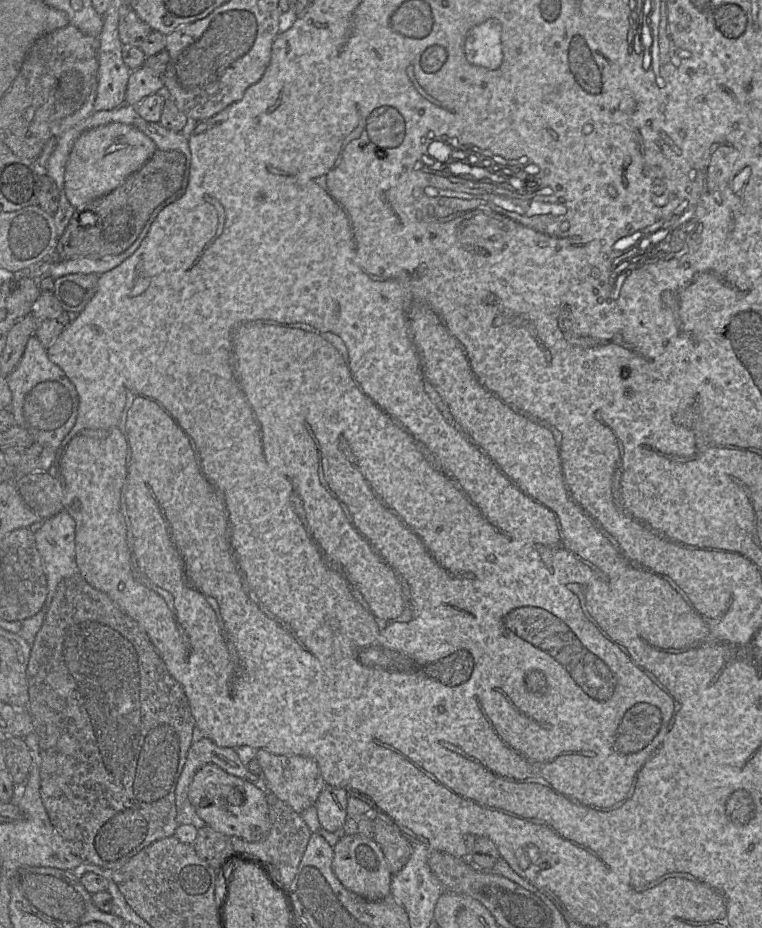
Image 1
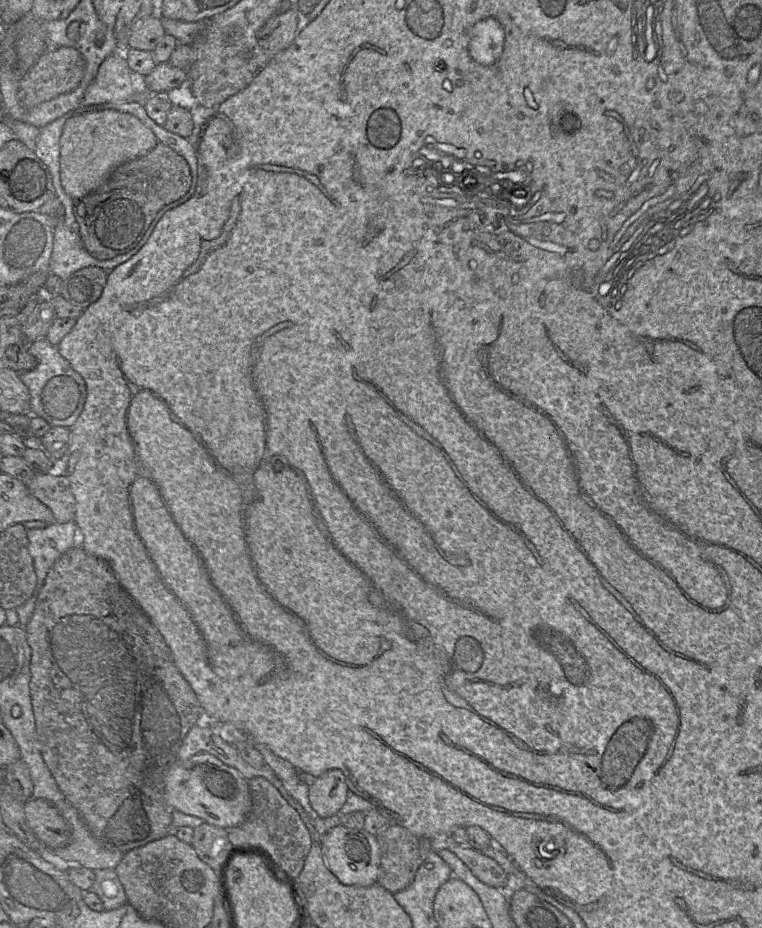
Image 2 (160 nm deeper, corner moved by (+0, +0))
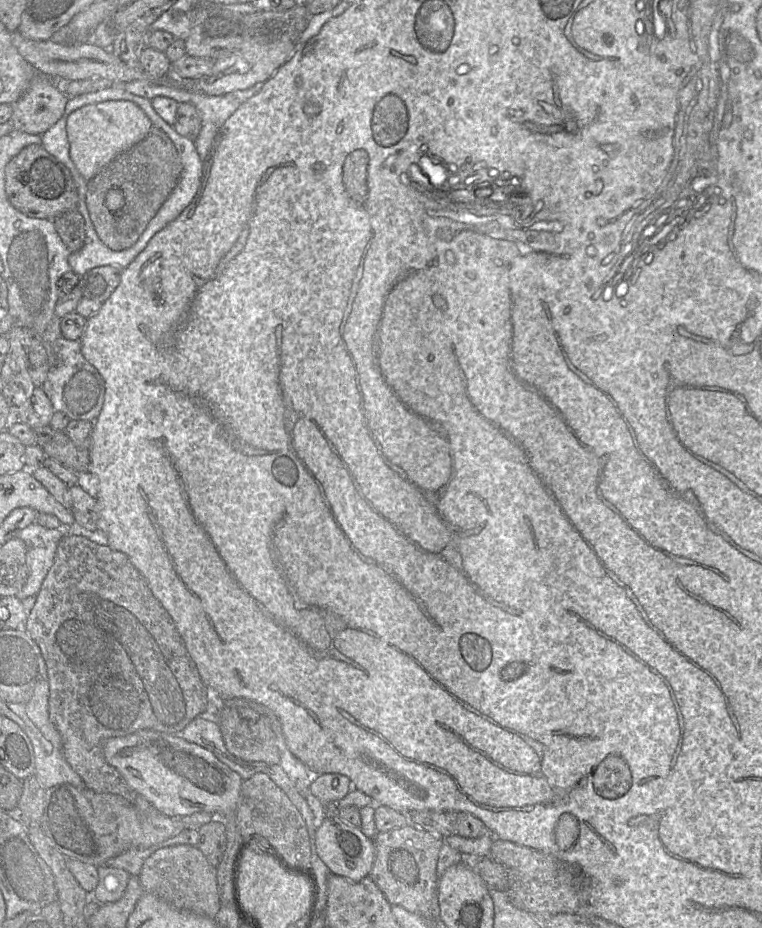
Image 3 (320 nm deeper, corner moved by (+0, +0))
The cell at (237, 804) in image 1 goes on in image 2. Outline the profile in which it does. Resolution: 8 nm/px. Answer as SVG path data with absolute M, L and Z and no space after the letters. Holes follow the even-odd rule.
M208 753L196 754L187 760L173 762L165 775L164 797L171 809L196 816L207 824L224 829L241 824L252 807L248 780L236 769Z

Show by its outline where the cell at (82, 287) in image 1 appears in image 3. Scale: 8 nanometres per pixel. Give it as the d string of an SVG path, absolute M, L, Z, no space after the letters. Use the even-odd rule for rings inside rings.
M100 266L87 271L80 277L77 286L82 298L105 302L118 287L123 269L118 266Z

